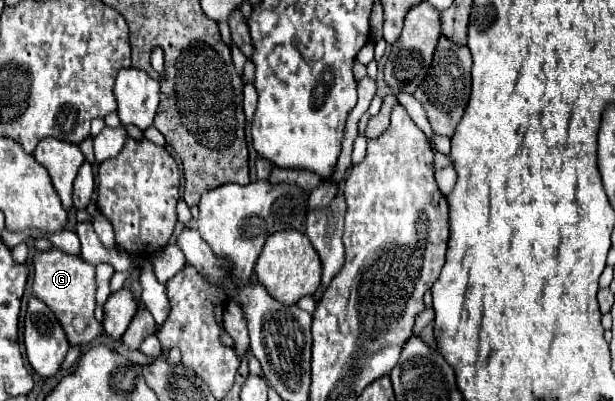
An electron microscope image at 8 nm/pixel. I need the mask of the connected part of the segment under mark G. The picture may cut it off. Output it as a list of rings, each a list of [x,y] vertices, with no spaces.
[[[58,249],[36,253],[32,289],[34,289],[34,295],[38,299],[42,299],[54,311],[54,315],[58,317],[60,325],[66,331],[70,345],[82,347],[104,333],[102,324],[94,319],[94,307],[96,307],[94,265],[86,263],[82,257],[70,255],[70,253],[58,251]]]

